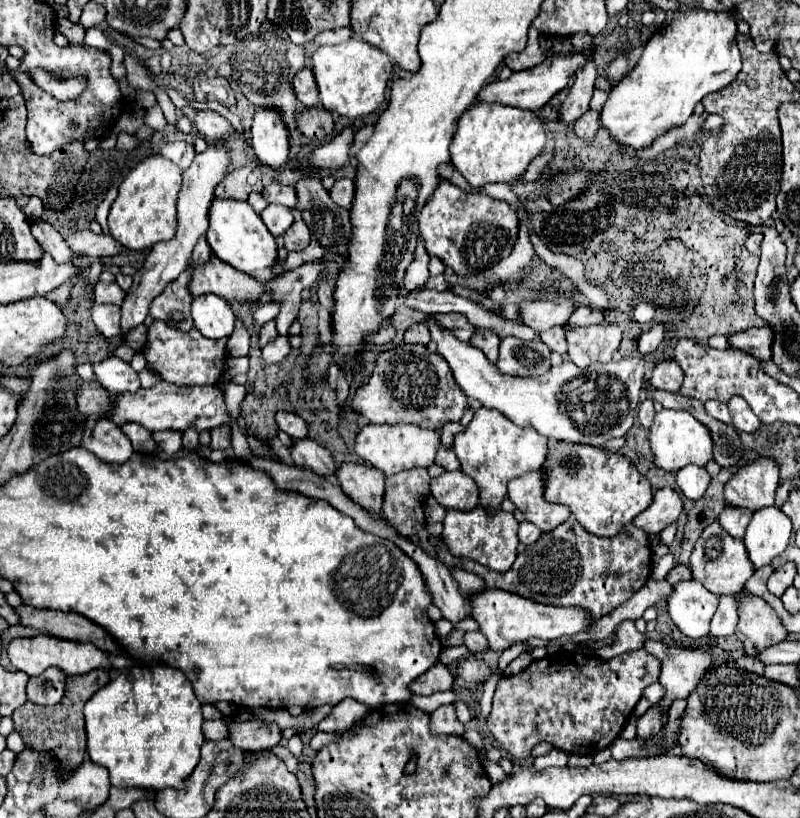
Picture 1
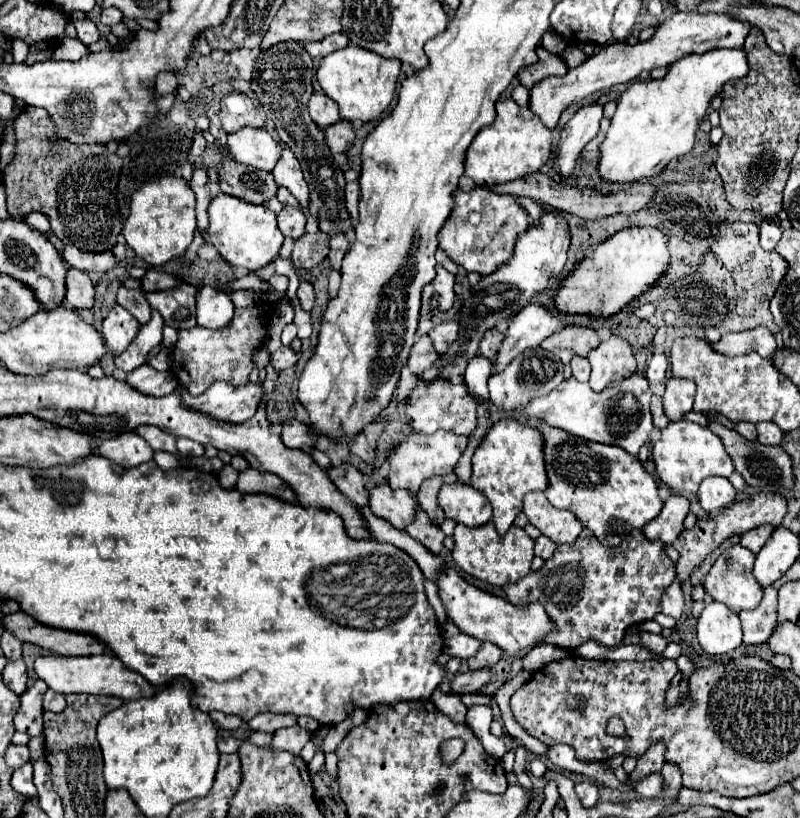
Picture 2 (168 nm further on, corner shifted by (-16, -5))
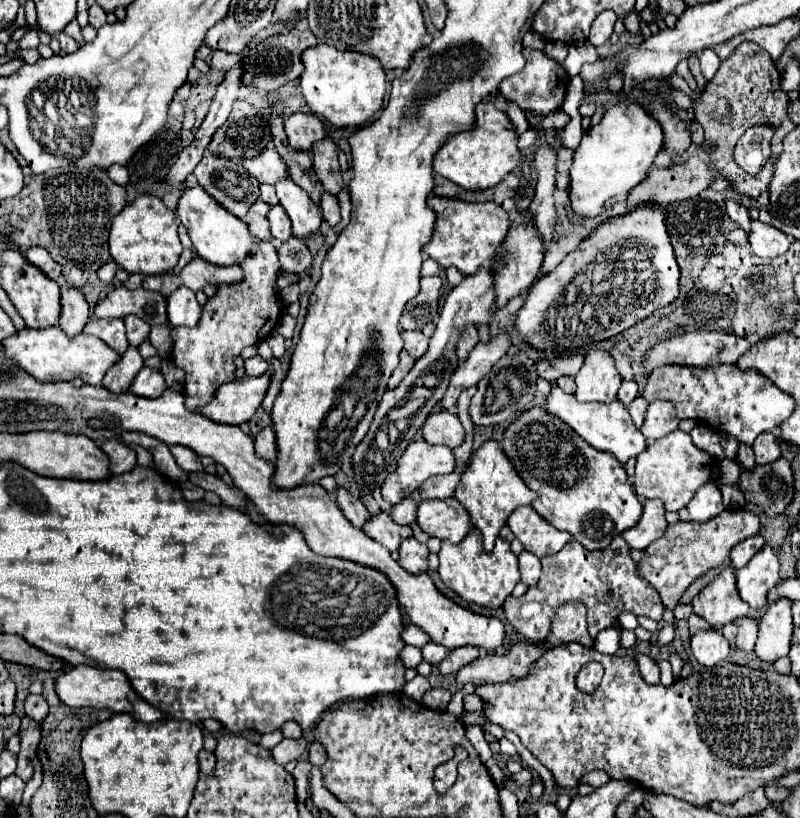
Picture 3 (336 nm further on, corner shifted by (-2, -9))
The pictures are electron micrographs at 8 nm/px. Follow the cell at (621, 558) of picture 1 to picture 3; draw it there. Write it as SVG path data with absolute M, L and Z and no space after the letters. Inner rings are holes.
M616 535L612 543L600 551L588 551L576 539L572 539L560 553L542 557L540 561L542 575L538 585L530 587L520 599L512 597L504 603L504 613L512 627L532 643L540 643L546 639L554 609L568 601L582 601L588 607L588 631L592 637L610 627L624 609L634 609L634 615L662 621L664 605L660 601L660 595L644 579L638 579L636 563L630 557L630 547L620 535Z

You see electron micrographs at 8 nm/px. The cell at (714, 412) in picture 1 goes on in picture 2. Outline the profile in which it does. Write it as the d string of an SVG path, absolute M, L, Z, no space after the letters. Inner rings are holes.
M736 421L734 431L744 435L746 439L756 439L756 427L752 423L748 423L748 421Z

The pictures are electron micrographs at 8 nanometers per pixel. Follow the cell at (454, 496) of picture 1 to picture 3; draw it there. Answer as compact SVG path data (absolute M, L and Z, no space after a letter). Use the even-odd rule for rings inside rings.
M454 497L422 501L416 511L416 523L430 537L450 543L460 543L472 529L466 509Z

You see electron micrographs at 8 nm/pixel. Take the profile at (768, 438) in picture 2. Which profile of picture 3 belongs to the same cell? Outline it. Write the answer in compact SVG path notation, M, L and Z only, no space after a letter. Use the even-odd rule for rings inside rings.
M762 433L758 435L758 439L752 445L754 455L756 455L756 463L758 465L766 465L776 461L782 453L780 453L780 443L776 441L776 437L772 433Z

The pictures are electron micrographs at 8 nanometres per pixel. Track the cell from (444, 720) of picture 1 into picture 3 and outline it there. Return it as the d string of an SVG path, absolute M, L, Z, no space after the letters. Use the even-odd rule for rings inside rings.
M436 687L436 689L430 689L430 691L424 693L422 705L424 707L430 707L434 711L446 711L446 705L450 703L450 699L452 699L452 695L450 695L448 689Z

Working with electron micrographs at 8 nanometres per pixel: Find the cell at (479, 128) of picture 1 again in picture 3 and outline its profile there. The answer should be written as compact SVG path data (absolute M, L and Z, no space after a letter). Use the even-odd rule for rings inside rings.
M478 103L474 127L460 131L458 135L450 135L434 155L434 173L472 191L494 187L506 173L522 165L516 139L518 137L506 113L498 111L492 103Z

